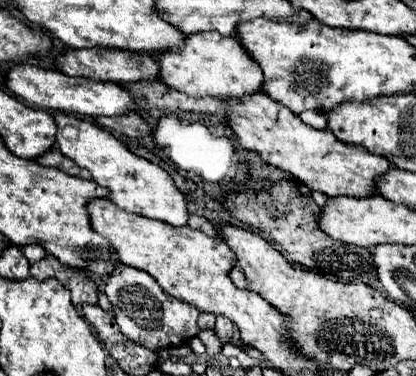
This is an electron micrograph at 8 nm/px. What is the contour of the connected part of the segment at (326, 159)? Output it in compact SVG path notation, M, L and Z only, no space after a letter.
M264 93L250 95L250 99L242 99L242 103L228 99L226 125L234 131L244 149L258 153L264 163L294 175L294 179L304 183L308 189L320 191L328 197L370 197L376 193L376 181L382 177L382 173L392 169L384 157L372 155L364 147L346 145L330 131L318 131L302 123L302 119L288 107L282 107L282 103Z

